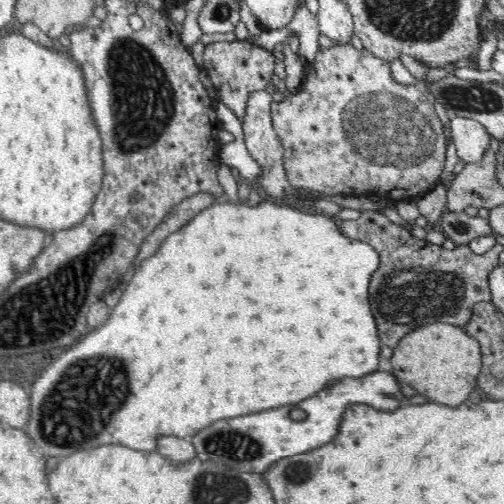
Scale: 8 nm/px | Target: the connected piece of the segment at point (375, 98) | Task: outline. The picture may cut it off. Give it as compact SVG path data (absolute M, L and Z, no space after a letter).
M354 46L352 48L332 48L332 50L318 50L314 62L308 64L308 74L306 76L306 86L304 90L296 96L292 94L292 98L284 98L282 104L274 102L272 104L272 118L274 118L274 130L280 138L280 144L284 148L284 168L288 174L290 184L296 190L308 190L312 192L314 198L326 198L326 196L366 196L366 198L384 198L386 202L412 202L422 198L424 194L428 194L430 190L434 190L434 186L440 182L444 164L446 164L446 136L442 134L442 124L440 118L434 110L434 104L430 104L428 94L424 94L420 88L416 86L402 86L394 80L392 70L390 70L390 62L380 60L378 56L372 56L370 52L358 52Z

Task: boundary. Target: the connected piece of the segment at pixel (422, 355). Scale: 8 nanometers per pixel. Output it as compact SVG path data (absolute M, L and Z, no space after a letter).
M434 322L410 332L400 340L392 354L392 366L394 376L408 388L420 392L424 400L434 398L440 404L458 406L466 404L480 388L480 376L484 368L482 358L482 346L464 328L446 322Z

